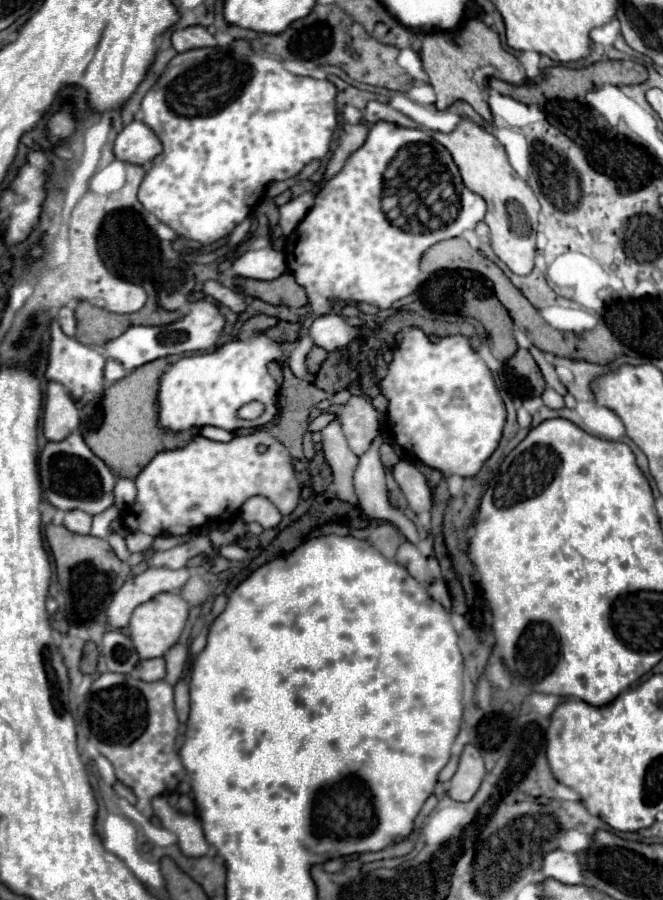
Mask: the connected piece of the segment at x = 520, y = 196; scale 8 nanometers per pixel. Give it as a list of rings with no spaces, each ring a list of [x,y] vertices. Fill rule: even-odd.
[[[462,118],[450,134],[442,132],[430,132],[430,134],[434,140],[440,140],[440,144],[444,144],[444,148],[448,148],[448,152],[452,154],[454,164],[460,168],[464,186],[486,200],[488,212],[484,216],[484,222],[490,228],[490,242],[496,256],[514,274],[520,276],[530,274],[530,270],[534,268],[536,224],[538,224],[540,204],[532,188],[510,166],[504,146],[498,142],[498,138],[492,132],[484,130],[482,126],[478,126],[468,118]]]

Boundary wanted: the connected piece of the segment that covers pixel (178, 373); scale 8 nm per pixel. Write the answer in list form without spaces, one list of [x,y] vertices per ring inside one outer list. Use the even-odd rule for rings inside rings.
[[[264,334],[252,336],[250,340],[228,342],[220,346],[216,352],[184,356],[176,364],[172,364],[160,378],[158,390],[158,420],[160,426],[168,432],[184,432],[190,428],[202,426],[218,426],[224,430],[240,430],[240,428],[260,428],[270,422],[276,412],[276,392],[278,384],[268,374],[268,362],[282,360],[280,346]],[[248,402],[262,402],[264,414],[256,420],[242,420],[238,410]]]

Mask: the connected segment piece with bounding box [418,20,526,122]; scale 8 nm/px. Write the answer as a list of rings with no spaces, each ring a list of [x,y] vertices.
[[[466,20],[452,32],[430,32],[420,36],[420,60],[436,92],[436,108],[446,110],[456,100],[468,102],[486,122],[492,122],[488,108],[488,78],[500,78],[510,84],[524,84],[526,72],[520,62],[502,48],[500,36],[480,20]]]

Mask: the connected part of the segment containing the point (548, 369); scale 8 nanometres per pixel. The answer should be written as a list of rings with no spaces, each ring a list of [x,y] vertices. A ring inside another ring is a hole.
[[[530,348],[530,354],[534,356],[534,360],[536,360],[536,364],[540,366],[540,370],[542,370],[542,376],[544,376],[544,380],[546,380],[546,386],[550,386],[550,388],[554,388],[556,392],[560,392],[562,396],[566,394],[566,388],[562,386],[562,382],[558,380],[558,376],[556,376],[556,372],[554,372],[554,368],[550,366],[550,362],[544,358],[544,354],[538,350],[538,348]]]

